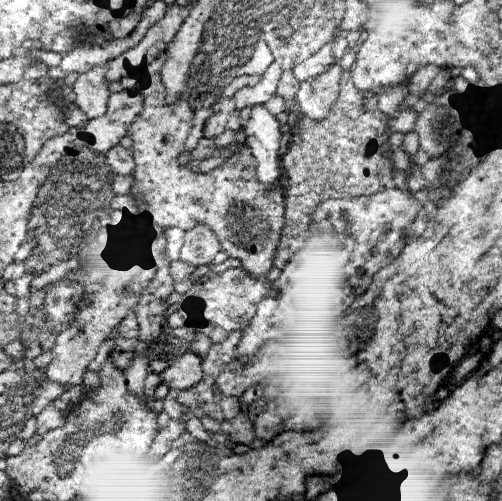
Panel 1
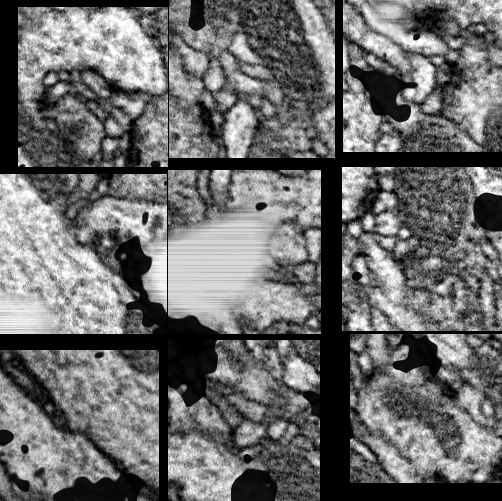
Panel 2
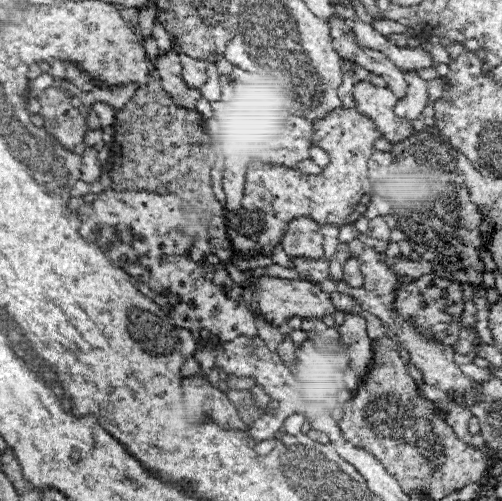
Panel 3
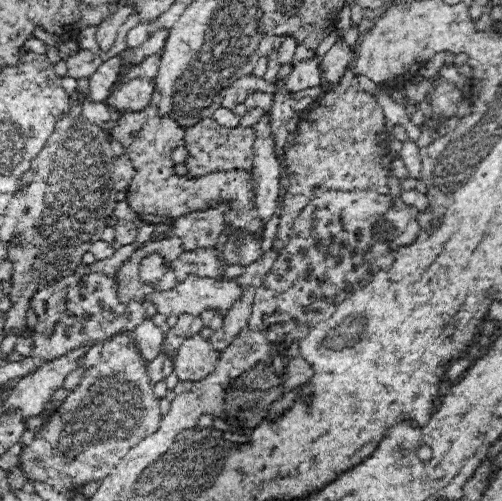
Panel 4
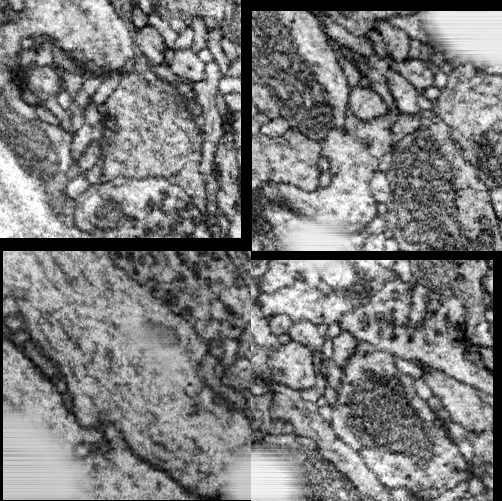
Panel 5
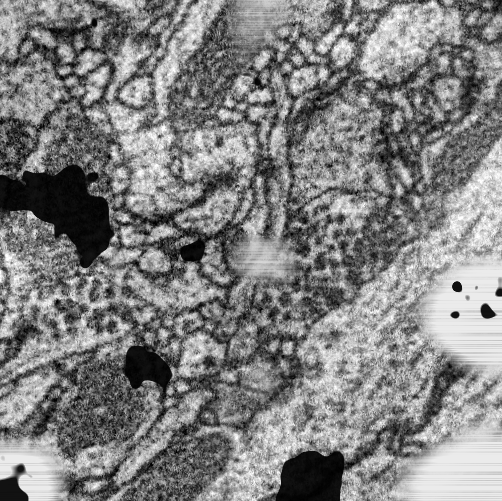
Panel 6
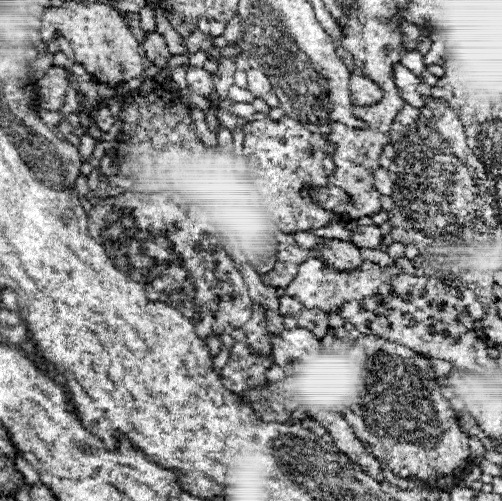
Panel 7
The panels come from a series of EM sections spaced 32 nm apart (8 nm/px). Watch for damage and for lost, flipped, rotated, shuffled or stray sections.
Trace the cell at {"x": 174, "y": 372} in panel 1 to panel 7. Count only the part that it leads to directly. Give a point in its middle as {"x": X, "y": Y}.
{"x": 296, "y": 352}

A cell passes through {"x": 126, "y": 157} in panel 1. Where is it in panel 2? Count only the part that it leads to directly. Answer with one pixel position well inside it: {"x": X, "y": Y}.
{"x": 387, "y": 146}

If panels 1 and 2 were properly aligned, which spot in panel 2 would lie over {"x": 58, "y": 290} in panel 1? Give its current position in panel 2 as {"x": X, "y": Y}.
{"x": 450, "y": 286}

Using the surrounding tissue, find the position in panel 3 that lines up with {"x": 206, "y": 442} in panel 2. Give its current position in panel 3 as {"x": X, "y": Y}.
{"x": 222, "y": 437}

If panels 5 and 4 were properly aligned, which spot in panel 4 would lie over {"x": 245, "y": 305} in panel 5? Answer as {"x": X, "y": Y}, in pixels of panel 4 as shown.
{"x": 258, "y": 306}

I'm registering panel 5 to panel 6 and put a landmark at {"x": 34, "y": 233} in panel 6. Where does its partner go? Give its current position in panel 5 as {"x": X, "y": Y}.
{"x": 468, "y": 244}

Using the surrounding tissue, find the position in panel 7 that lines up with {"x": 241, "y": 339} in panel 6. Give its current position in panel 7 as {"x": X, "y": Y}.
{"x": 260, "y": 339}

